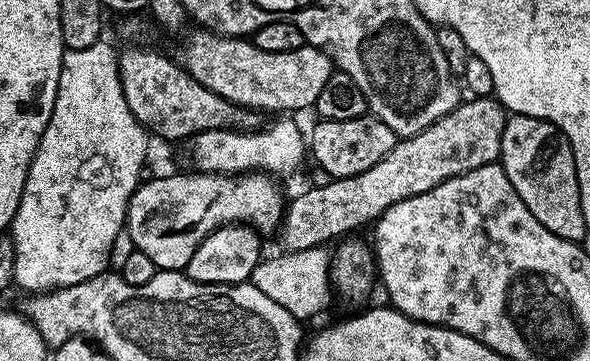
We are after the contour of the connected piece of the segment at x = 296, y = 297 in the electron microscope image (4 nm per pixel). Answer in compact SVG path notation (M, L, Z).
M325 247L297 252L286 252L285 257L266 256L255 267L251 283L267 295L267 299L275 299L279 307L291 311L293 317L305 313L310 319L316 318L329 305L330 286L330 250Z

